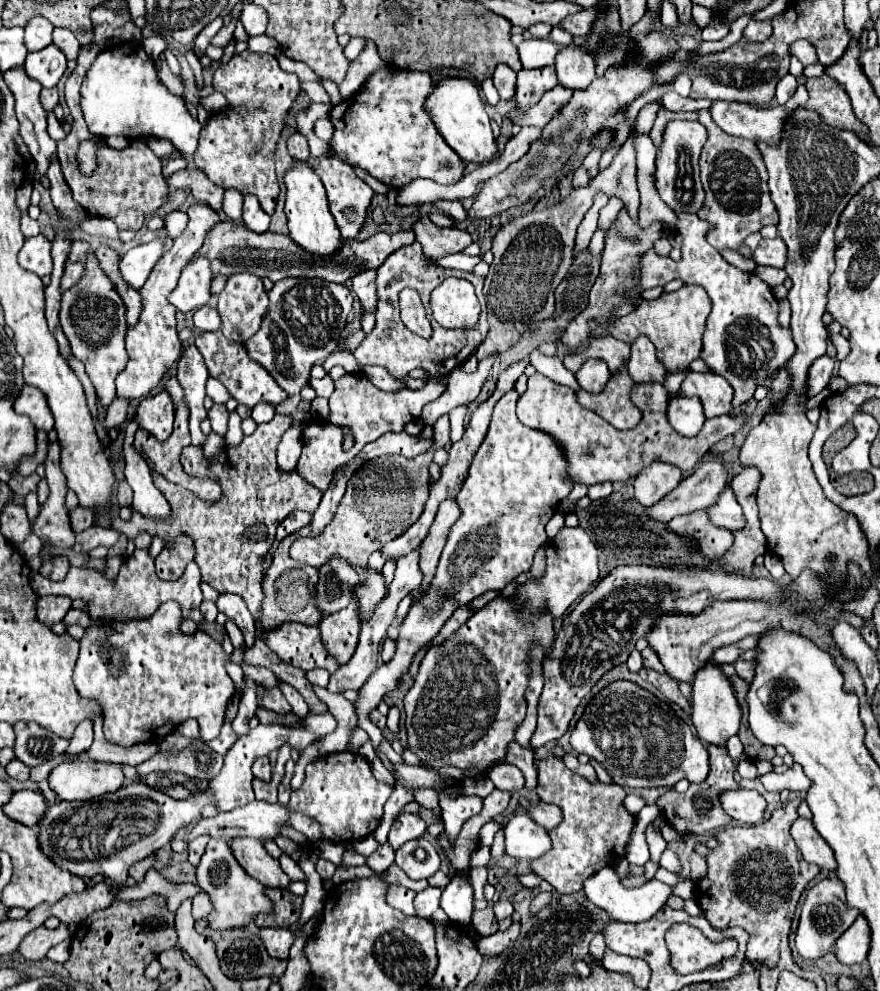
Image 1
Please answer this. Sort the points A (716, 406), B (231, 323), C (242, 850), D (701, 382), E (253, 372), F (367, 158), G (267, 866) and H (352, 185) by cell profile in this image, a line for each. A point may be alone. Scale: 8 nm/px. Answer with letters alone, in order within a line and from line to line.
A D
B
C G
E
F
H

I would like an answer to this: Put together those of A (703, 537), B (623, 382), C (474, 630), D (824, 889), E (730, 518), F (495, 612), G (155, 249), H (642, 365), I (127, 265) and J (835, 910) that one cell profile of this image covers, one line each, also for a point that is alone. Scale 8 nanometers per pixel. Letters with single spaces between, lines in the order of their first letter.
A
B
C F
D J
E
G I
H

